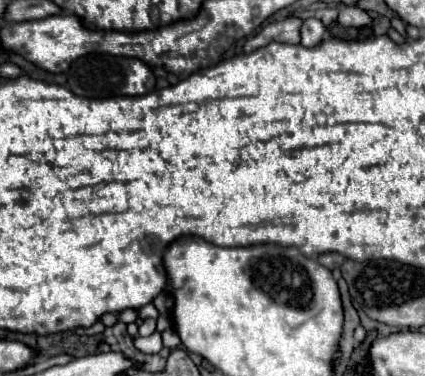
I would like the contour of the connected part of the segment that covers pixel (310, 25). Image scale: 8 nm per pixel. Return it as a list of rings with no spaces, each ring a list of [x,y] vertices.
[[[308,18],[308,20],[304,20],[302,22],[302,28],[300,28],[300,44],[302,46],[316,46],[320,40],[322,40],[322,36],[324,36],[324,24],[320,22],[320,20],[316,20],[316,18]]]

